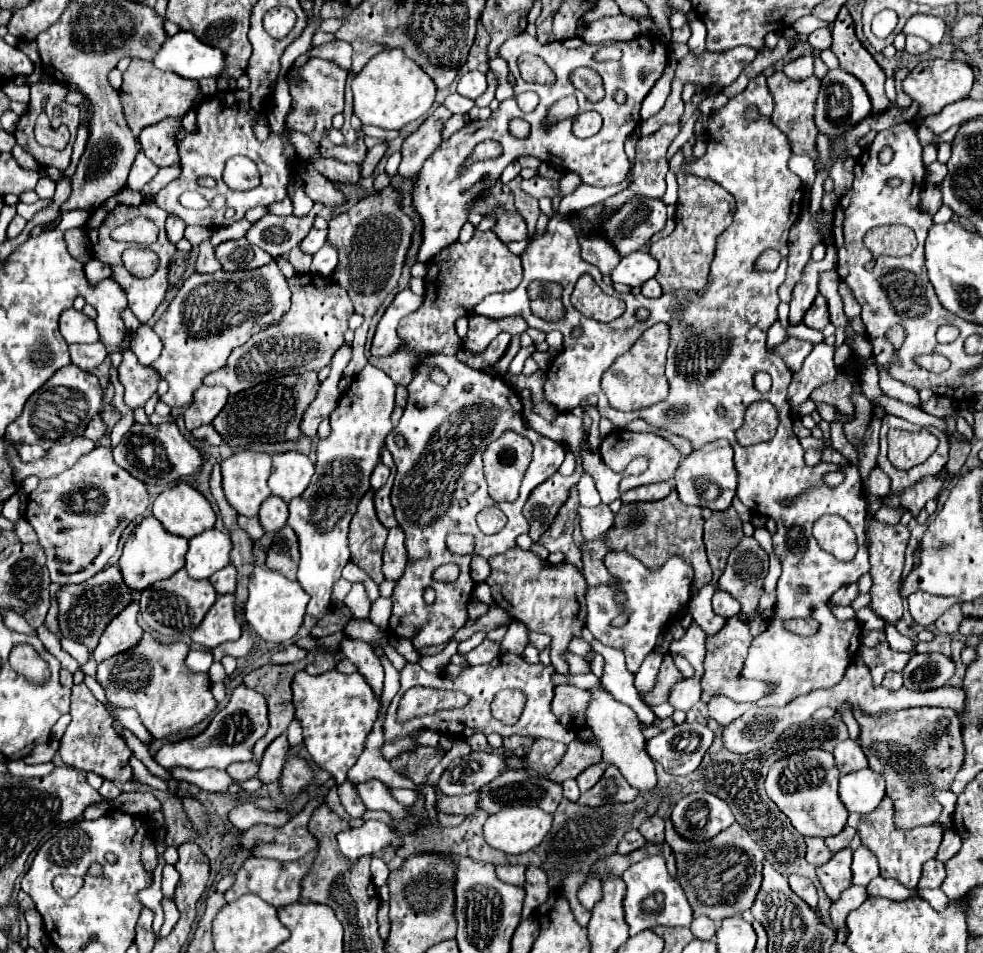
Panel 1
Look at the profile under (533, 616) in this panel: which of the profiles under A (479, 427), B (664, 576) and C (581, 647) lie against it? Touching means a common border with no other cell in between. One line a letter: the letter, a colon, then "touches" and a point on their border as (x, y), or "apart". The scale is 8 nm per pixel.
A: touches (502, 552)
B: touches (585, 606)
C: touches (571, 641)

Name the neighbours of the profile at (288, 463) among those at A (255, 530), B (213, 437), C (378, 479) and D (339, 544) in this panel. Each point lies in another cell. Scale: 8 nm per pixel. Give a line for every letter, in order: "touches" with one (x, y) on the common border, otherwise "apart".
A: apart
B: apart
C: apart
D: touches (306, 486)

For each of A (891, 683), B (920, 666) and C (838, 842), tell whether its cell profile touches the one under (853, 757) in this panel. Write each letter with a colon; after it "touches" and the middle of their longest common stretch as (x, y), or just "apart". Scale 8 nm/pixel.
A: apart
B: apart
C: apart

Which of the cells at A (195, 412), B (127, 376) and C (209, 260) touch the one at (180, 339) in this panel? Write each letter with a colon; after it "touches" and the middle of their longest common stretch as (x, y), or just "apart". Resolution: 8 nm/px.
A: touches (194, 394)
B: touches (156, 371)
C: touches (208, 273)

